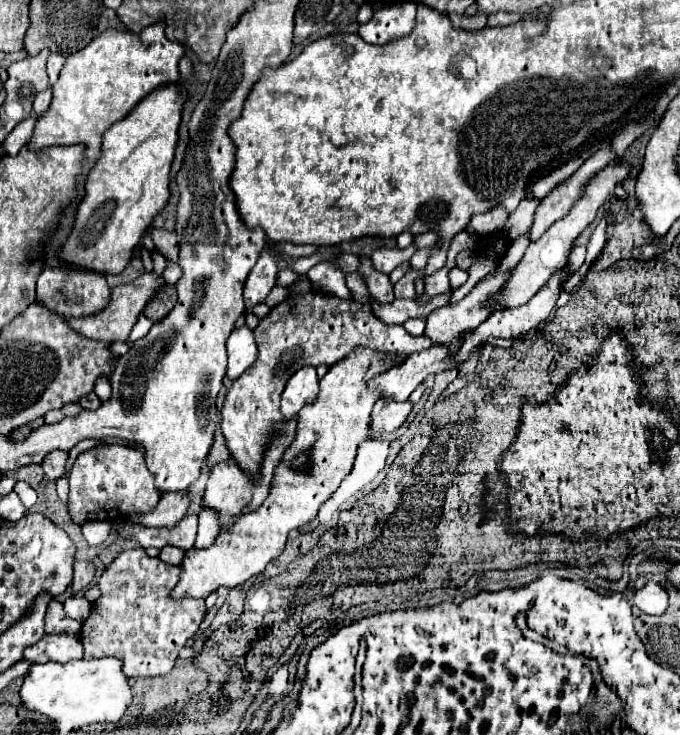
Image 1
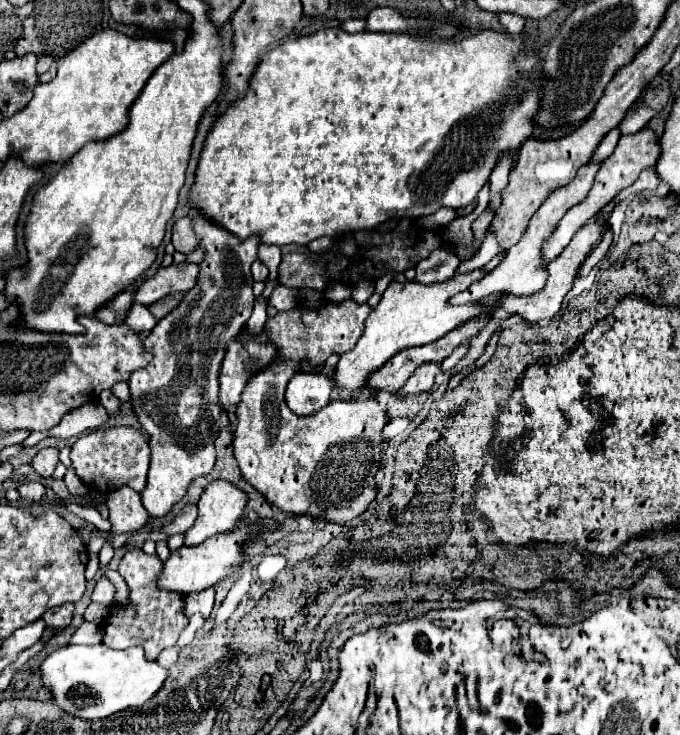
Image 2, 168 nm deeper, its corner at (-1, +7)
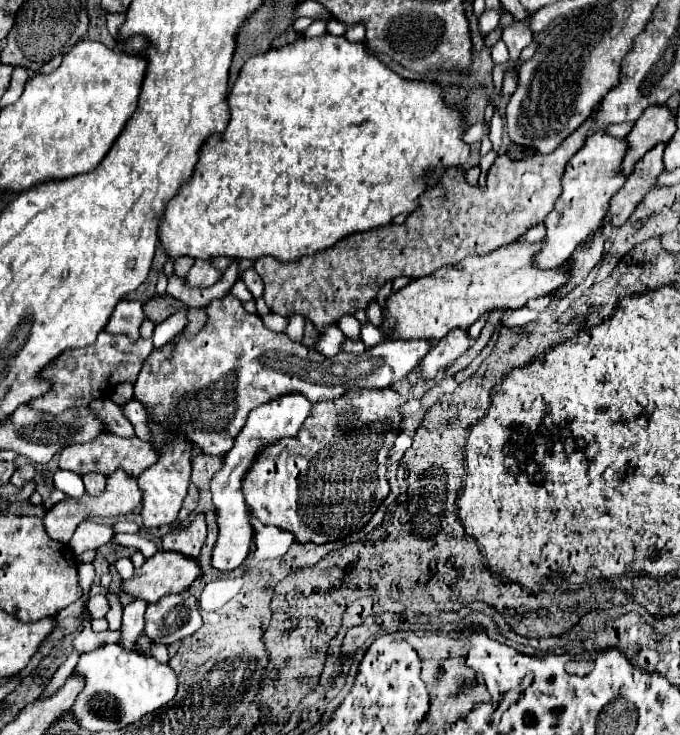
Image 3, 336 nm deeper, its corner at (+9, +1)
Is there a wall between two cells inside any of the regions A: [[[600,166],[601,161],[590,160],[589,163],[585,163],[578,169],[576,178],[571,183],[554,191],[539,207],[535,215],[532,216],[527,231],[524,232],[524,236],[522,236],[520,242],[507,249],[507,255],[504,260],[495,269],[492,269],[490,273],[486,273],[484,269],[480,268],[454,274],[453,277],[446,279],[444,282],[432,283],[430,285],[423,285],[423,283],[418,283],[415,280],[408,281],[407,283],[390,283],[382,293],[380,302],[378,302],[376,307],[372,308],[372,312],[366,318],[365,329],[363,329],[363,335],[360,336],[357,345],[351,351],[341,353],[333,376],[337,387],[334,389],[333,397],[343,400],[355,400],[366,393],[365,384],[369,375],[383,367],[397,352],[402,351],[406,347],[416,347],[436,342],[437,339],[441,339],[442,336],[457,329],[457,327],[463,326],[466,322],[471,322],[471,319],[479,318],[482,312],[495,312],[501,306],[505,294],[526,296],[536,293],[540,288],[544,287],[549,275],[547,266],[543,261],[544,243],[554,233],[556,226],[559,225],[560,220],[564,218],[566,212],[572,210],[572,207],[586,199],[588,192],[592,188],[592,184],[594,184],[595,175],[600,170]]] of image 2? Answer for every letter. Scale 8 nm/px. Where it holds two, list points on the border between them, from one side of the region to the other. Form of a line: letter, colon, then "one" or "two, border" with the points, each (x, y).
A: two, border (487, 273), (450, 301), (458, 304), (479, 300), (493, 292), (504, 294)

